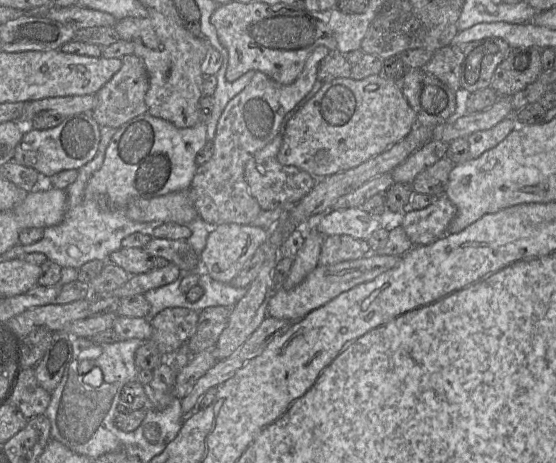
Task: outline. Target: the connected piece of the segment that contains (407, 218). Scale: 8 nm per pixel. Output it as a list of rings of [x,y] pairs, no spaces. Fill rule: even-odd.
[[[440,195],[428,207],[422,210],[406,210],[399,216],[392,217],[391,222],[397,222],[404,229],[413,246],[428,245],[447,234],[447,229],[456,214],[456,207],[446,195]]]

